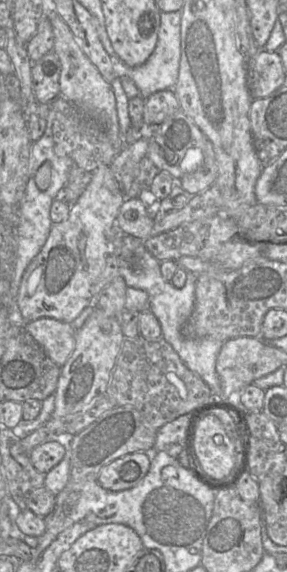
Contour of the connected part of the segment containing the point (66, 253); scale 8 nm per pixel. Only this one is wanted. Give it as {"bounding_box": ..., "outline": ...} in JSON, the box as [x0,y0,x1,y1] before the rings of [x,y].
{"bounding_box":[16,165,125,324],"outline":[[[100,165],[92,171],[90,182],[80,197],[71,204],[68,217],[62,222],[52,224],[45,244],[23,274],[16,301],[25,323],[48,317],[70,324],[84,308],[96,302],[91,286],[103,271],[107,255],[112,254],[108,240],[109,229],[116,226],[116,217],[125,199],[110,165]]]}

